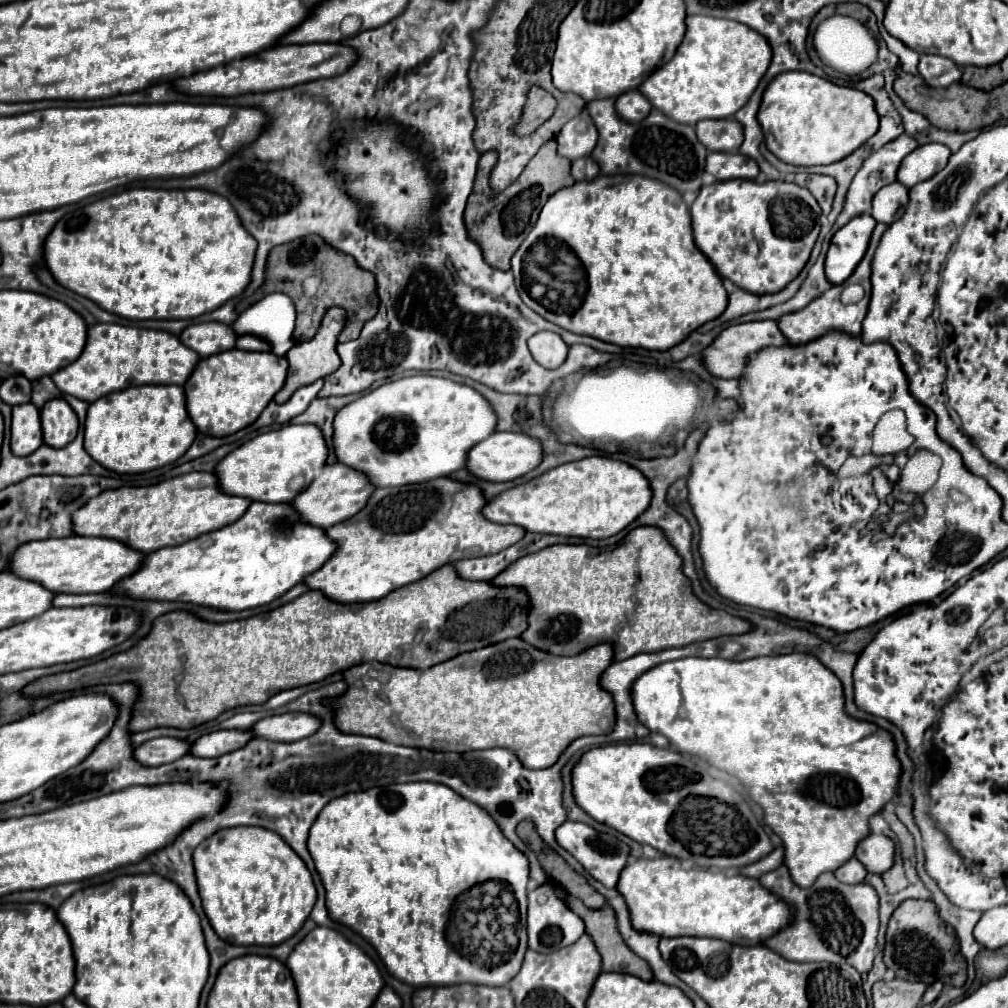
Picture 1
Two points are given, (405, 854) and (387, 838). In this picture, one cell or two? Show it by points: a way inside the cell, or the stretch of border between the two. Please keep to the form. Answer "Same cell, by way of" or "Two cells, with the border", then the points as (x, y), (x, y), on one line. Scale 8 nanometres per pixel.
Same cell, by way of (398, 847)

